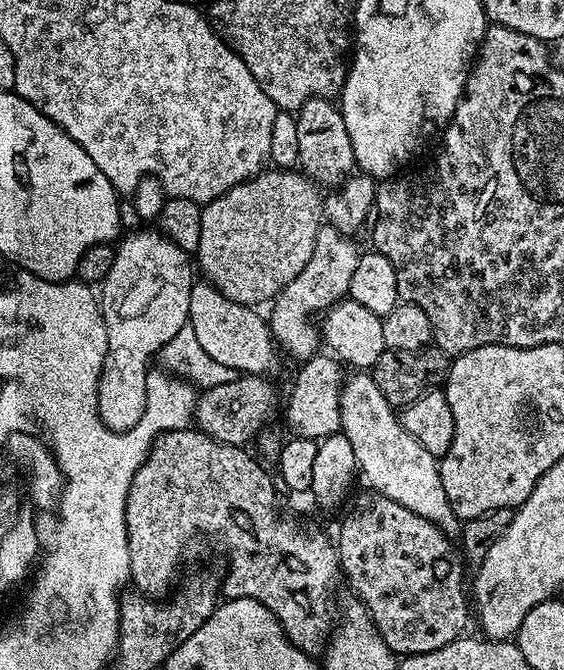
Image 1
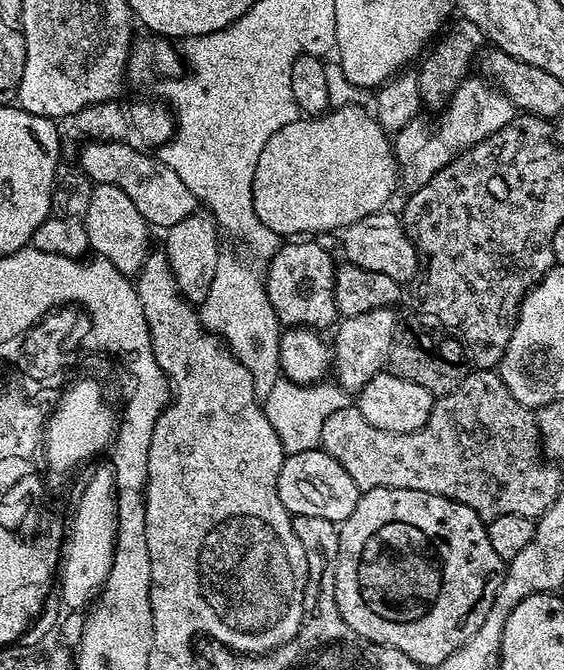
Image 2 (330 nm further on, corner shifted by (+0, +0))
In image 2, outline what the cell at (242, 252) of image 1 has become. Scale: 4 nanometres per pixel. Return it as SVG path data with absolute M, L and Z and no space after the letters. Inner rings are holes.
M348 104L345 108L333 107L331 110L313 115L311 118L298 118L294 122L290 122L286 126L282 126L282 130L278 130L270 138L270 142L266 142L266 146L262 150L262 154L258 154L258 166L254 170L254 182L252 183L252 205L256 211L257 218L280 238L296 238L299 232L332 232L349 228L354 222L358 222L362 218L366 218L370 214L381 211L385 207L384 204L392 196L392 191L396 188L396 168L398 161L394 155L393 145L390 143L389 133L380 128L375 115L363 112L360 108Z

